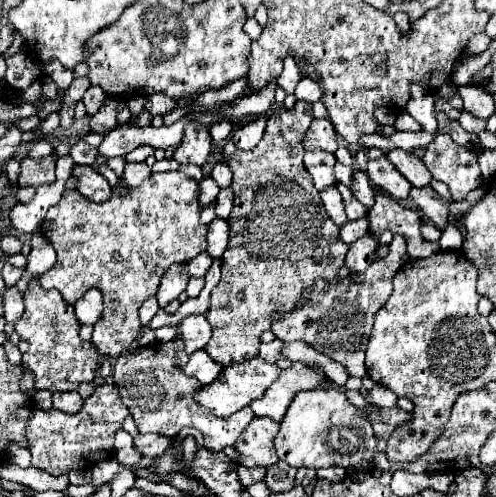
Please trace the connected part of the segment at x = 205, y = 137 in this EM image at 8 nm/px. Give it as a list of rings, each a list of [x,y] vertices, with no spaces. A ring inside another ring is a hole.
[[[190,123],[186,127],[180,147],[176,147],[176,151],[174,151],[174,159],[184,165],[186,163],[204,165],[208,161],[210,149],[212,149],[212,137],[210,137],[208,129],[202,129],[202,125]]]

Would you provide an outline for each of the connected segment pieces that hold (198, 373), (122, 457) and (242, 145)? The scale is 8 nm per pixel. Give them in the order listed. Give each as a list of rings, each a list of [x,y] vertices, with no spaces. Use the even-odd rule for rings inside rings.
[[[196,351],[190,355],[190,361],[184,367],[184,373],[188,373],[188,377],[196,377],[204,385],[210,385],[210,383],[218,381],[222,369],[224,369],[224,365],[210,359],[210,355],[206,351]]]
[[[120,429],[116,433],[116,447],[114,447],[114,455],[120,463],[124,465],[130,465],[134,467],[140,459],[142,459],[142,453],[136,453],[136,447],[134,447],[134,439],[130,433],[126,433],[124,429]]]
[[[258,117],[242,127],[238,127],[232,135],[232,141],[236,143],[238,149],[242,151],[248,151],[252,149],[260,139],[262,139],[262,133],[264,133],[264,125],[266,125],[266,119],[264,117]]]

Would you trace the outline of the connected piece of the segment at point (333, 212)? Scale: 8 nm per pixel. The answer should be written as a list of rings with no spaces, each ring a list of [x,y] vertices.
[[[326,189],[320,193],[322,195],[322,203],[328,211],[328,215],[342,227],[342,223],[346,223],[346,213],[344,213],[344,203],[342,203],[342,197],[340,197],[340,191],[336,189]]]

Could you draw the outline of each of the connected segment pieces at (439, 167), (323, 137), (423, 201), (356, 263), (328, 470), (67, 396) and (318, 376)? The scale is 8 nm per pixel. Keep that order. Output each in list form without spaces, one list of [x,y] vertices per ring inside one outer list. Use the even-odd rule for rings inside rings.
[[[436,113],[438,119],[438,137],[426,146],[426,151],[423,156],[423,162],[432,173],[434,179],[442,181],[448,185],[450,189],[450,199],[452,201],[464,201],[466,195],[476,189],[478,179],[480,179],[480,167],[478,167],[478,159],[474,155],[472,149],[464,149],[464,147],[456,147],[452,137],[450,137],[450,121],[446,117],[446,113]]]
[[[314,119],[304,137],[304,149],[324,149],[334,153],[338,149],[336,131],[330,119]]]
[[[430,185],[428,187],[412,187],[410,197],[416,201],[416,205],[424,211],[424,215],[434,221],[436,227],[444,229],[448,223],[448,201],[438,195]]]
[[[364,235],[362,239],[354,241],[350,245],[348,257],[346,257],[346,265],[354,271],[354,273],[364,273],[368,269],[368,265],[374,261],[374,251],[378,247],[378,237],[374,235]]]
[[[324,467],[324,469],[318,469],[316,471],[316,475],[320,477],[320,479],[330,479],[330,481],[340,481],[344,475],[346,475],[346,469],[342,469],[342,467]]]
[[[72,391],[72,393],[54,393],[54,407],[58,411],[64,411],[64,413],[78,413],[82,409],[82,403],[84,399],[78,395],[78,391]]]
[[[294,363],[292,367],[284,369],[280,377],[266,389],[266,393],[260,399],[254,399],[250,403],[250,407],[256,417],[268,417],[280,423],[294,395],[298,391],[316,389],[322,381],[324,381],[324,375],[320,371],[308,369],[302,363]]]

